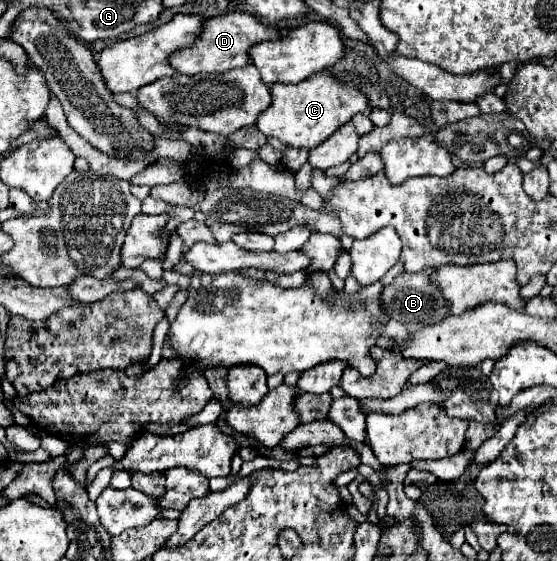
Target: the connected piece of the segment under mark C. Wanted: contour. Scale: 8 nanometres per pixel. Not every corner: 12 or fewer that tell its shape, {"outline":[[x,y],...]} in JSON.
{"outline":[[324,73],[274,83],[256,129],[312,149],[370,105]]}

